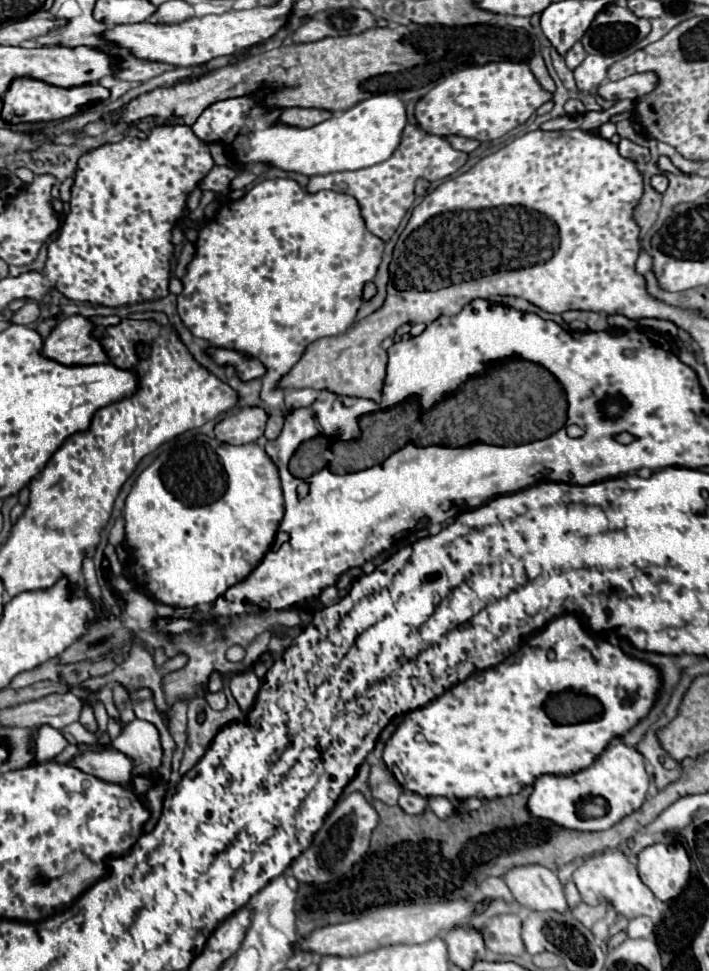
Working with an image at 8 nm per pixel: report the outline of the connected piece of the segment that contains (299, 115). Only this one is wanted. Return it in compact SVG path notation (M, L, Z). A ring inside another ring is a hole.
M287 108L281 114L281 122L299 126L299 128L309 128L309 126L315 126L315 124L331 118L331 116L333 116L333 112L319 110L319 108Z

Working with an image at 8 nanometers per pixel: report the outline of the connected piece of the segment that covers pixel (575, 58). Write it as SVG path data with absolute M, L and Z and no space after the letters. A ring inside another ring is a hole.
M577 42L577 44L573 44L573 48L565 54L565 62L567 62L567 68L569 70L575 70L583 60L585 60L585 56L587 56L587 52L583 52L583 46L581 46L581 42Z

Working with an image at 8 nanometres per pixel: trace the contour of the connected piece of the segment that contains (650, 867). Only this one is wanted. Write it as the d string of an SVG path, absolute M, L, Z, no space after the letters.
M679 842L653 844L637 854L639 876L653 894L667 902L675 898L687 884L691 862Z

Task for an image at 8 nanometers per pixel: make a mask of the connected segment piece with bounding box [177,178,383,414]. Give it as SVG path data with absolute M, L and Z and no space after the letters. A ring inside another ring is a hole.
M275 178L275 180L265 180L257 186L253 186L241 200L233 200L233 202L225 202L221 206L221 210L217 212L217 216L199 232L199 240L197 240L197 254L191 260L191 264L187 266L187 274L183 276L183 292L177 296L177 310L179 316L183 320L183 324L197 336L203 338L207 342L211 342L213 346L221 346L227 350L237 350L237 352L247 352L253 358L257 358L259 362L263 362L263 366L267 368L263 380L263 390L261 390L261 398L265 402L265 408L269 414L285 414L285 402L283 402L283 390L275 388L275 384L279 382L281 376L285 376L299 360L299 356L303 356L307 344L325 338L325 336L337 336L343 334L355 320L359 306L363 304L363 286L365 282L371 282L377 274L377 268L381 264L381 254L383 254L383 240L369 236L365 222L361 218L361 210L359 204L353 196L341 194L341 192L333 192L333 190L323 190L317 194L307 194L295 180L291 178Z

